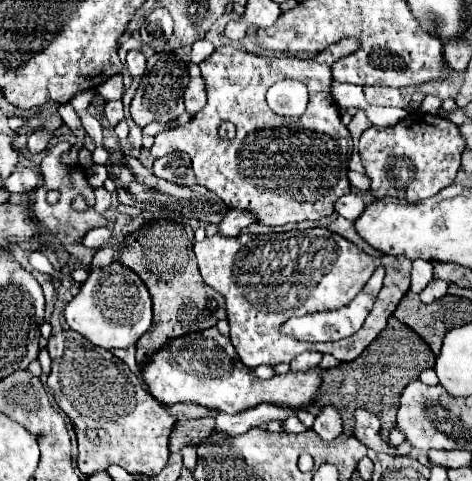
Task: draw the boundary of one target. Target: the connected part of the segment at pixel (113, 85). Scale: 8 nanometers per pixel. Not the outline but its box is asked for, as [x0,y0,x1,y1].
[96,74,124,100]

